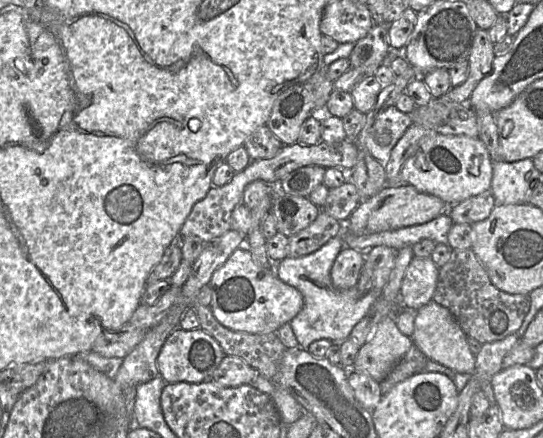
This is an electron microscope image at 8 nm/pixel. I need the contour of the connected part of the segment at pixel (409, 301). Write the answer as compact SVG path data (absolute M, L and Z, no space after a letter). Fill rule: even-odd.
M413 257L400 288L400 301L405 309L417 311L433 300L439 267L431 257Z

